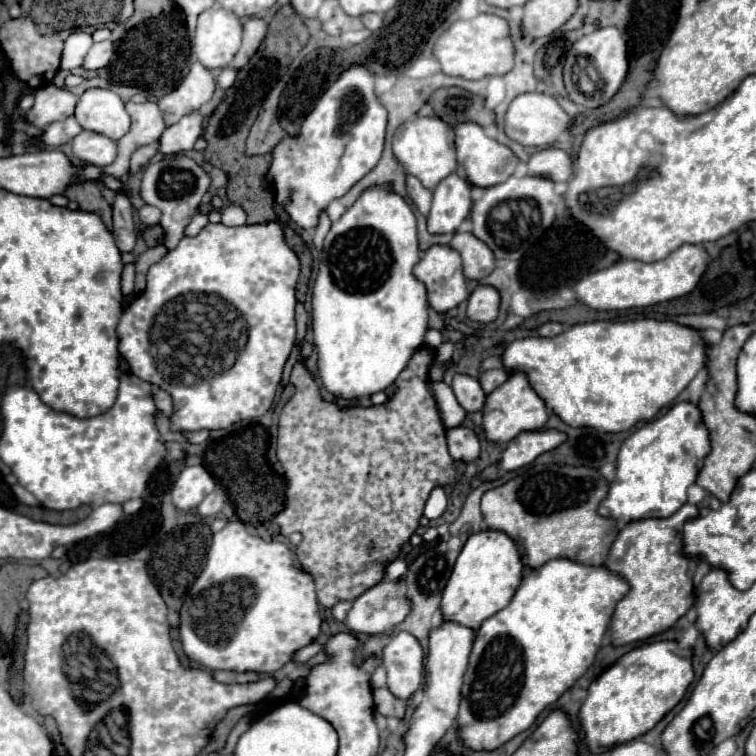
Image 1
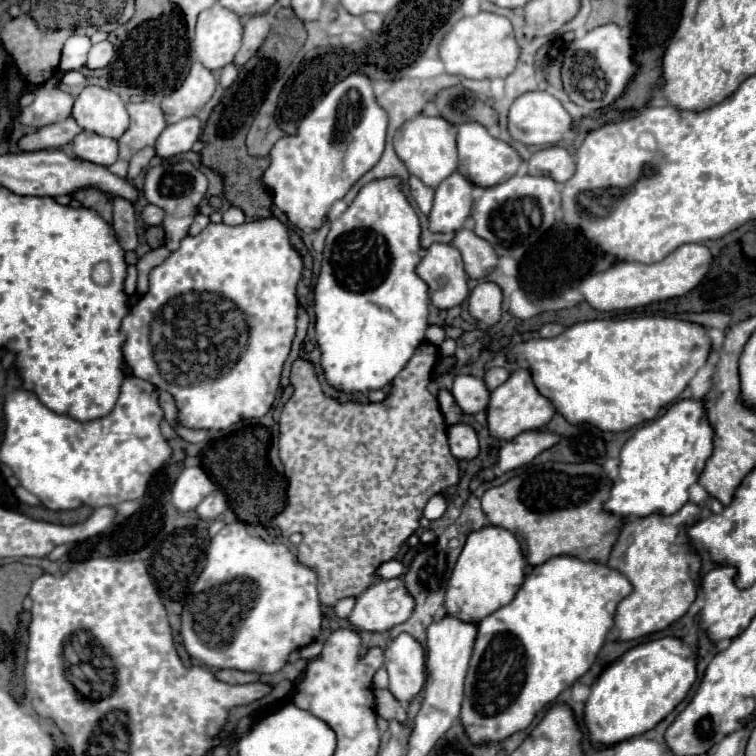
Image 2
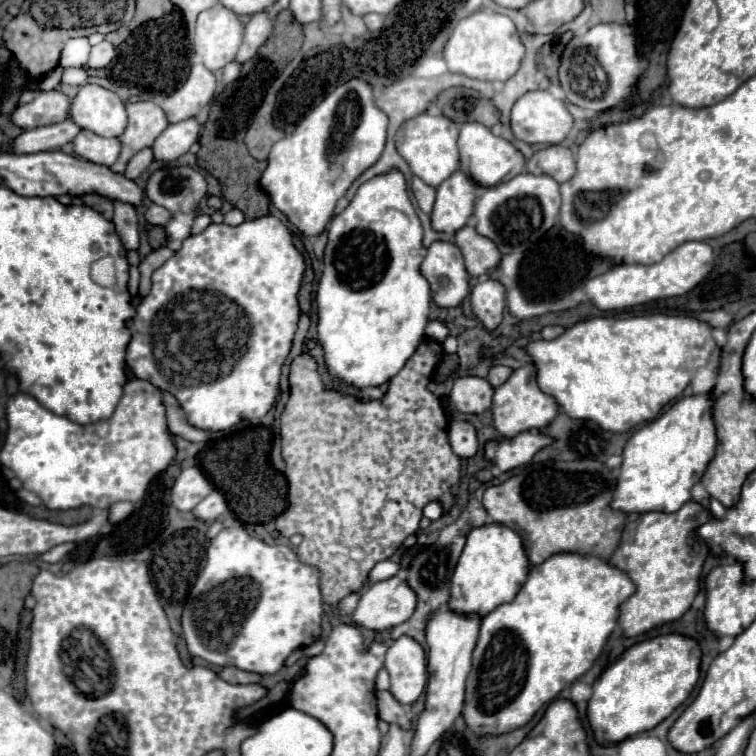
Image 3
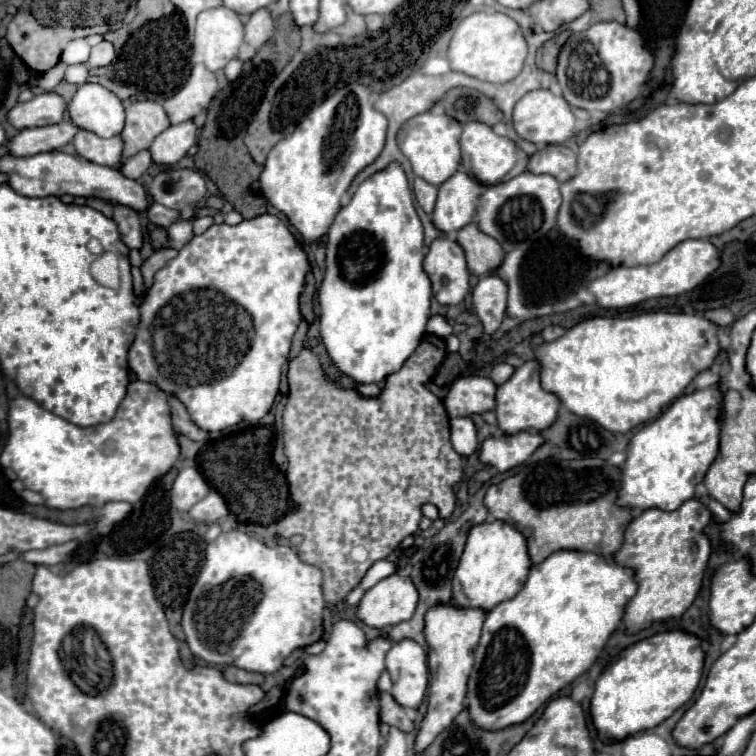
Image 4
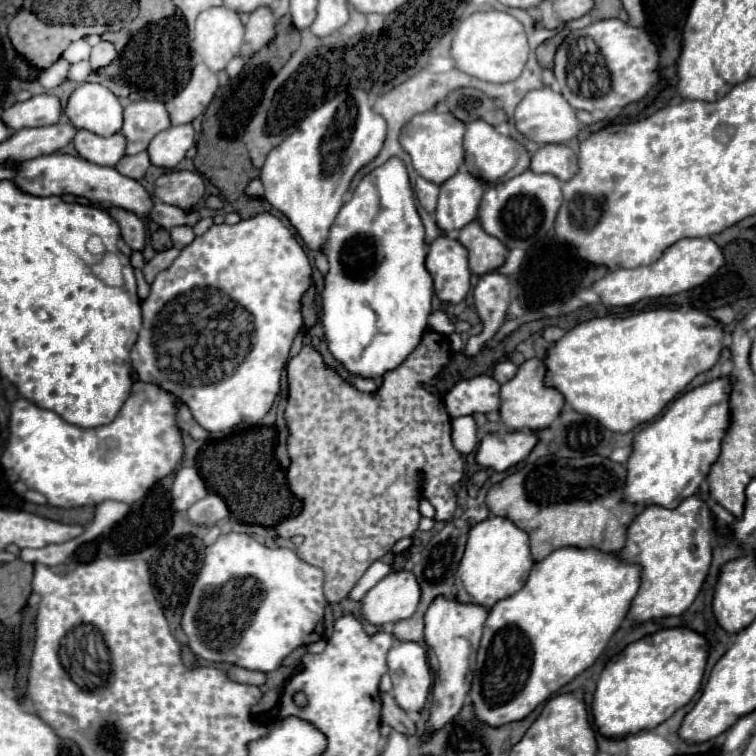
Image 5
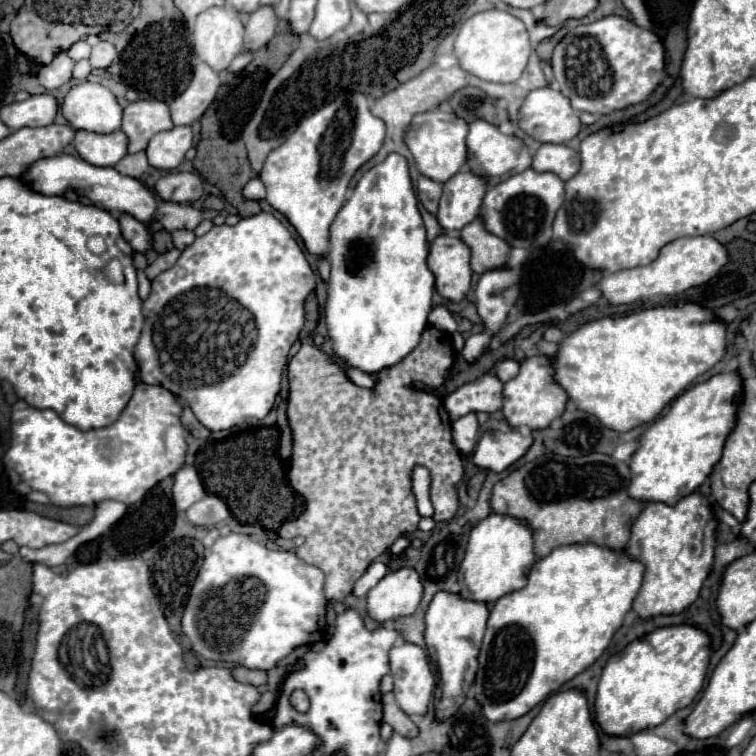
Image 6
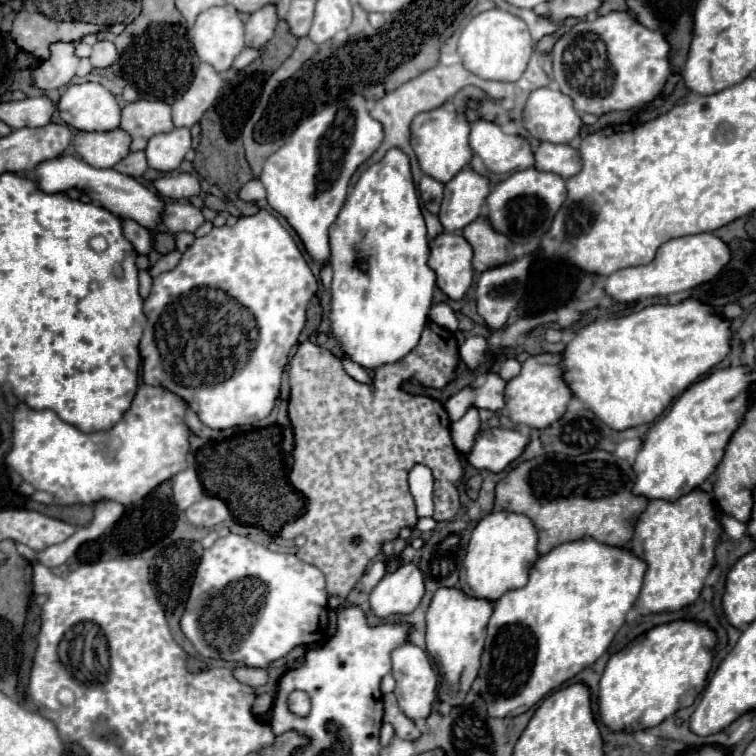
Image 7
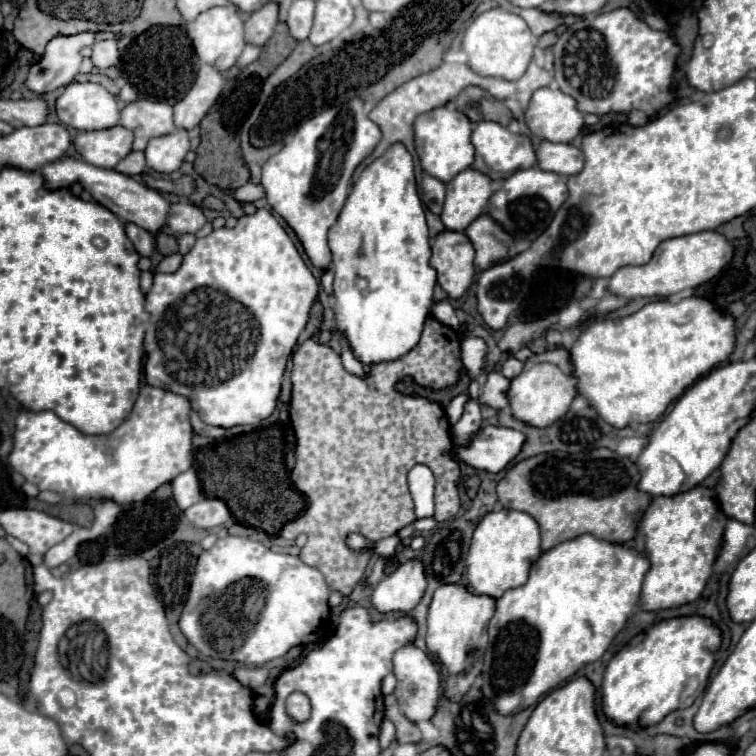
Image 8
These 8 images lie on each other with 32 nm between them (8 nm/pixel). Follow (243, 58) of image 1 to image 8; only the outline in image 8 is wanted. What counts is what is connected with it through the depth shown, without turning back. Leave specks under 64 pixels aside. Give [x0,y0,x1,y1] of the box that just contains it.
[246,2,278,46]

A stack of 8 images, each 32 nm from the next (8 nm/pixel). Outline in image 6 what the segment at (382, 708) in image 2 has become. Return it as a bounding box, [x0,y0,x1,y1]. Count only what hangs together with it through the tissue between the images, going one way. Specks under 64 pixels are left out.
[382,692,418,738]

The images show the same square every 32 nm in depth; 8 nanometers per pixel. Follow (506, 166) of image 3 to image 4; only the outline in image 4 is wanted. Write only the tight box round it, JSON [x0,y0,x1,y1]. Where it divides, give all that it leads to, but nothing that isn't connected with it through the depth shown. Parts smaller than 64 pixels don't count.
[460,122,528,186]

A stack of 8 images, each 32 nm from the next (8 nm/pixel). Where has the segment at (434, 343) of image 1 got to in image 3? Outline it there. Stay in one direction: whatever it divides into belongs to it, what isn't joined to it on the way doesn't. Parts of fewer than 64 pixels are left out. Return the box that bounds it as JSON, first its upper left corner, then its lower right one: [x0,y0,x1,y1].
[426,322,448,342]

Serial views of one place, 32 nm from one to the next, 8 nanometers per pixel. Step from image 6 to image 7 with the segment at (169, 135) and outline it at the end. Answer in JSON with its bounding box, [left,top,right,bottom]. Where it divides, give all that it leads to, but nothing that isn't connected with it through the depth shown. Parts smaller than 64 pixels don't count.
[146,128,192,172]

